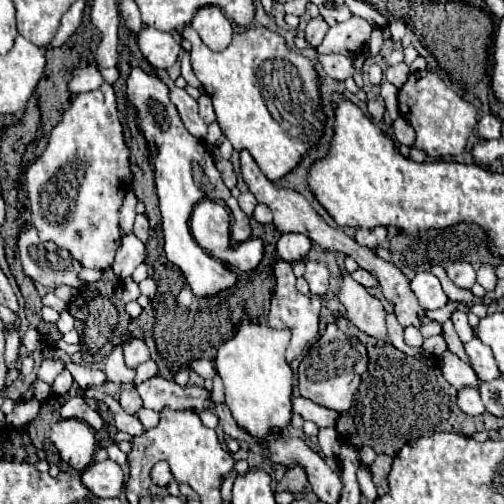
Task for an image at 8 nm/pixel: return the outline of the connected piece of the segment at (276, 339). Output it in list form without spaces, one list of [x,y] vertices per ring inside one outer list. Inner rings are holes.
[[[245,317],[237,333],[217,349],[215,367],[225,385],[225,405],[231,409],[237,425],[253,435],[265,437],[271,427],[283,429],[291,421],[293,371],[285,361],[289,339],[289,329],[273,329]]]

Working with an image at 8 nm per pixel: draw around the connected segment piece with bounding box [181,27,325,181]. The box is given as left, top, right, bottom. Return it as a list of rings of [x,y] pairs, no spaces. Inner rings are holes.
[[[185,27],[181,33],[191,45],[191,65],[205,87],[207,95],[213,99],[217,123],[223,131],[223,135],[231,141],[235,151],[247,149],[261,171],[271,179],[277,181],[285,173],[289,173],[301,159],[301,155],[315,145],[315,141],[321,137],[325,115],[321,111],[321,99],[319,99],[319,77],[313,69],[313,63],[303,57],[301,53],[289,51],[283,37],[271,33],[265,27],[249,27],[241,29],[233,35],[233,41],[223,51],[211,51],[197,31],[193,27]]]

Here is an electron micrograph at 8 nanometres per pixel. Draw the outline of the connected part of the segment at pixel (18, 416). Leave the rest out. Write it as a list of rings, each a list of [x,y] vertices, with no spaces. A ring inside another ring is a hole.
[[[31,397],[31,399],[19,399],[19,401],[15,401],[13,411],[5,419],[13,427],[23,427],[25,423],[33,421],[37,417],[37,413],[39,413],[39,401],[35,397]]]

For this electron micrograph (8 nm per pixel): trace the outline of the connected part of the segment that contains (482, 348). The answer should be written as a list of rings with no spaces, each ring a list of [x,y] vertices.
[[[471,339],[471,343],[465,345],[465,351],[471,357],[473,369],[475,369],[475,373],[477,373],[479,379],[493,381],[493,379],[501,377],[501,371],[499,371],[497,363],[495,363],[495,357],[493,357],[491,349],[483,341]]]

